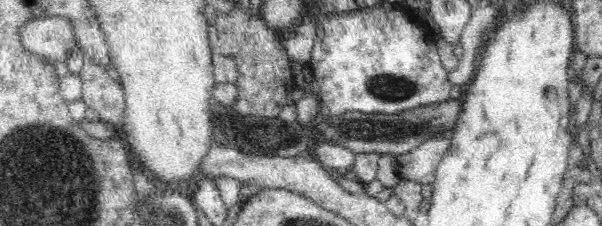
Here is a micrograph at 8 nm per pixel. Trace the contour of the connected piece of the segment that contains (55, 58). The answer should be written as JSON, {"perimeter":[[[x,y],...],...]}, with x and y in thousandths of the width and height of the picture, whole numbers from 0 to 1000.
{"perimeter":[[[55,80],[32,128],[32,177],[51,243],[63,243],[83,283],[111,270],[115,217],[128,199],[115,80]]]}

